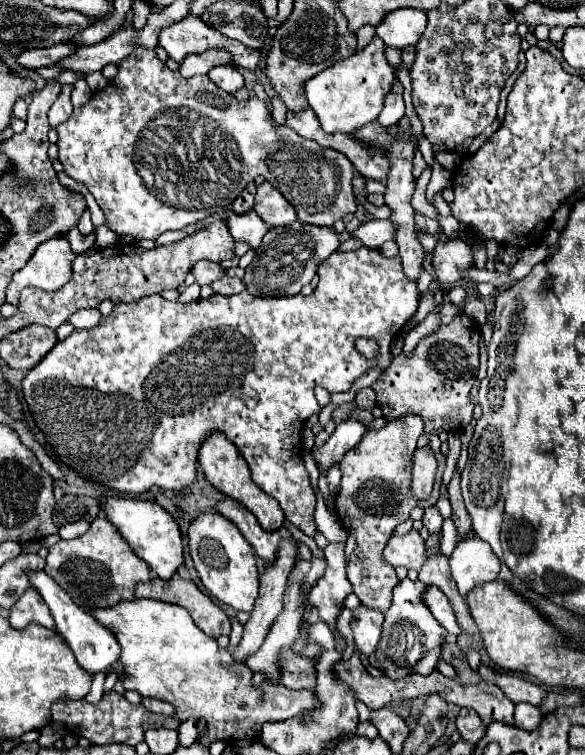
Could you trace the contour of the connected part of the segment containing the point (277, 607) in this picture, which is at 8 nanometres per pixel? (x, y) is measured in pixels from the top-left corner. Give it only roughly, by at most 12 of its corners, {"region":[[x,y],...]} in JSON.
{"region":[[282,540],[232,658],[246,662],[284,608],[296,542]]}

